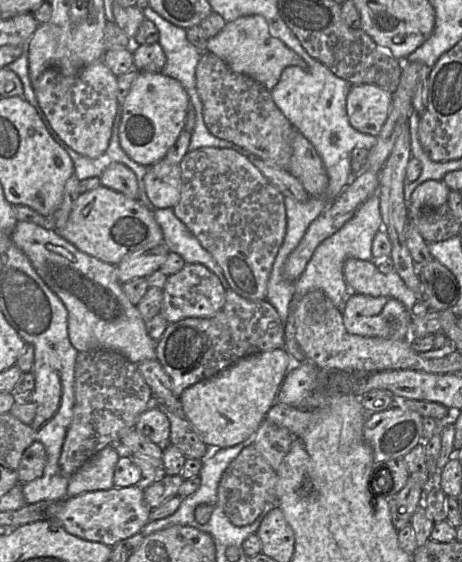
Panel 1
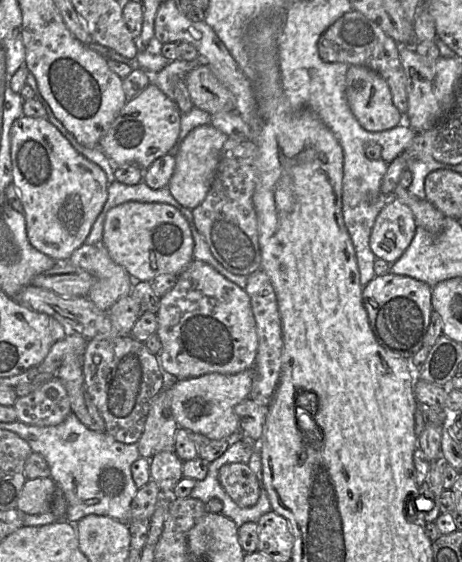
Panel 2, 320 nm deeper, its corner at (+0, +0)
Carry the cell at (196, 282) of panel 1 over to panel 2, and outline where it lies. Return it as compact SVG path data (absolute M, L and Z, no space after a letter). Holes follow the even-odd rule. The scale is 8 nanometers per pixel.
M192 259L177 275L175 285L160 298L156 313L156 334L161 342L158 359L168 382L210 373L233 375L248 369L254 370L258 337L251 309L250 298L244 289L226 279L209 264Z

